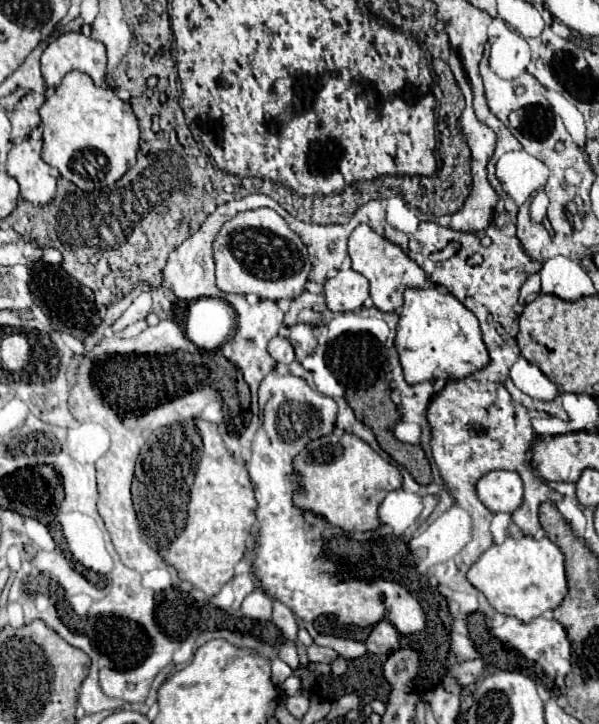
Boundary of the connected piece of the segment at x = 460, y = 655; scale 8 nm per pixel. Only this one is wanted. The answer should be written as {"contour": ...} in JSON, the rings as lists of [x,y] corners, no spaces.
{"contour":[[[452,630],[450,639],[451,649],[458,661],[473,660],[480,657],[470,638],[462,636]]]}

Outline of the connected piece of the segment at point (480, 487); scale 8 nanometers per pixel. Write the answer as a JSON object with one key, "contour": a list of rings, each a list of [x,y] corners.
{"contour":[[[495,470],[477,482],[477,494],[491,512],[515,512],[523,502],[523,482],[517,472]]]}

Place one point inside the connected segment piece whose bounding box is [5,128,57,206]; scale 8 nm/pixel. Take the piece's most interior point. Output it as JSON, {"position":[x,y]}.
{"position":[38,185]}

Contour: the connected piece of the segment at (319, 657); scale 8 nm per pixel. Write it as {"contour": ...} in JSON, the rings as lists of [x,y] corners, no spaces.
{"contour":[[[311,644],[307,648],[307,658],[309,658],[309,662],[315,662],[315,664],[319,664],[319,662],[331,664],[337,658],[337,652],[331,650],[331,648],[321,648],[317,644]]]}

